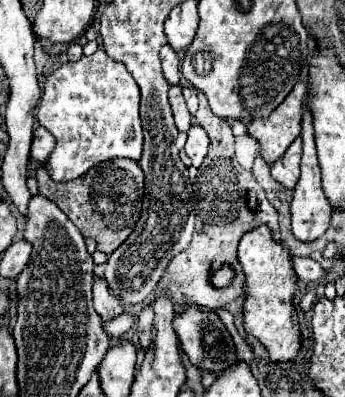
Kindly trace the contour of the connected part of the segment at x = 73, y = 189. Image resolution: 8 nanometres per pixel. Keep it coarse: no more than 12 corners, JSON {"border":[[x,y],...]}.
{"border":[[109,159],[69,183],[35,177],[113,253],[139,219],[145,177],[133,159]]}

